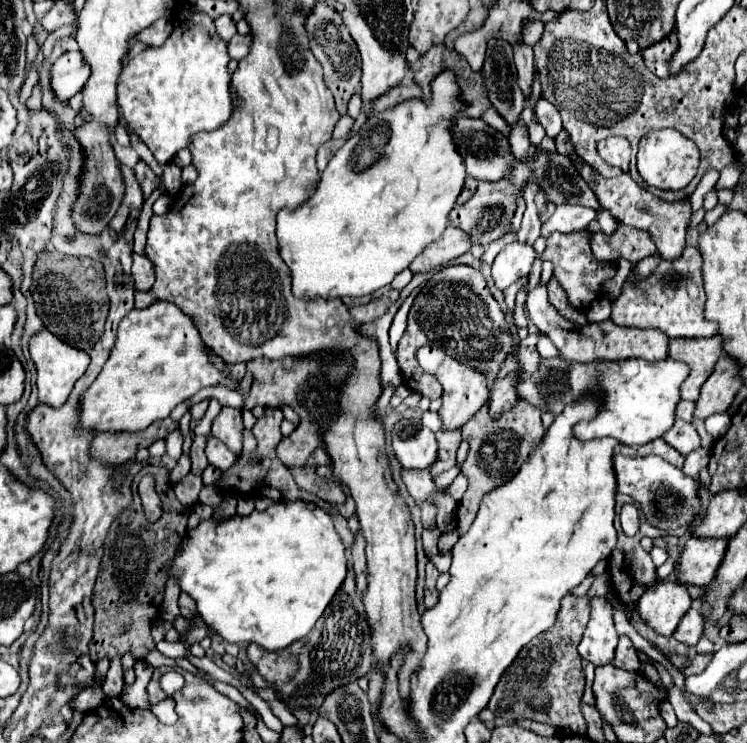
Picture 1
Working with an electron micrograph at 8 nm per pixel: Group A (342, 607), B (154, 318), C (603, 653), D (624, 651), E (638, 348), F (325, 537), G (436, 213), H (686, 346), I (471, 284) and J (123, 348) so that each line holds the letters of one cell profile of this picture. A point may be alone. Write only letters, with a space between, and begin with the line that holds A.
A
B J
C
D
E
F
G
H
I

